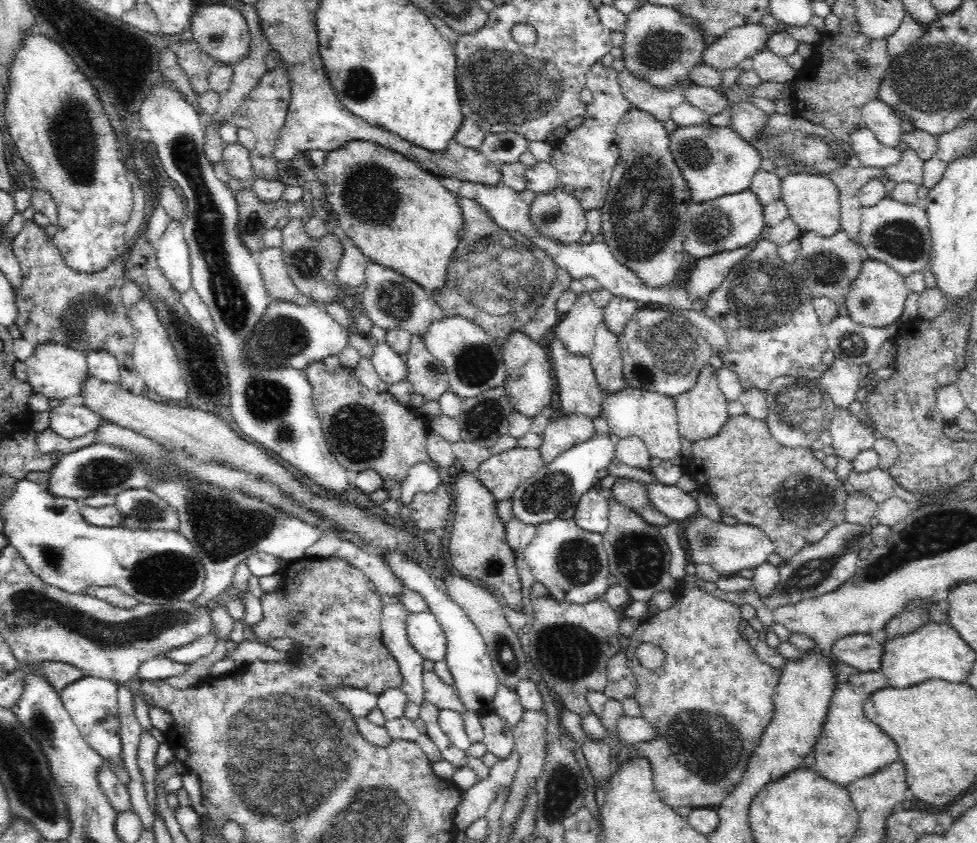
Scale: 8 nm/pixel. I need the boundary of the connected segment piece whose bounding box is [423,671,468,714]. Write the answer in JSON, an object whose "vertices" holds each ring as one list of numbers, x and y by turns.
{"vertices":[[435,671,423,672,423,691,425,700,432,702,439,710,450,709,460,714,468,711,455,688,446,684]]}

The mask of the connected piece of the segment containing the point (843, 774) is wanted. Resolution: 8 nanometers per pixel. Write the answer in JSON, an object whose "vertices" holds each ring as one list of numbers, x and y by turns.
{"vertices":[[842,661,835,663,836,686,829,700,828,712,819,739,814,744,815,762,812,770,822,779,840,787,847,787,856,780,878,772,880,768,899,759,899,752,893,740,881,731,863,711,864,701,873,692,888,687,888,681,881,671,860,672]]}

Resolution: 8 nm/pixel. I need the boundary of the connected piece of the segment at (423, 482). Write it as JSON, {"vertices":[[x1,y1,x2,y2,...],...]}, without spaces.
{"vertices":[[417,462,410,468,406,481,401,484,401,504,410,506,418,493,431,493,440,483,440,475,436,469,428,466,426,462]]}

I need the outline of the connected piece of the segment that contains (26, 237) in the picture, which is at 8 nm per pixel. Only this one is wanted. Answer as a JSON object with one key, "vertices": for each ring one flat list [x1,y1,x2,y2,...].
{"vertices":[[33,220,26,221,12,240,12,250,21,266,15,323,22,332,22,340,35,345,60,344,86,355,91,351,107,351,118,362,121,386,130,390,139,375,133,364,136,338,120,296,120,288,126,282,125,257,116,259,100,272,75,271,65,263,60,249,52,243,52,236,46,235]]}

